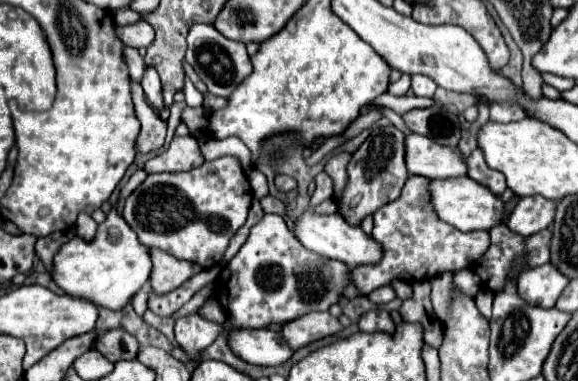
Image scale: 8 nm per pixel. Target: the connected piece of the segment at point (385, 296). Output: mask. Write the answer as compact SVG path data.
M383 286L383 288L375 290L375 292L371 292L369 300L373 304L387 304L387 302L395 300L395 290L393 290L393 286Z

